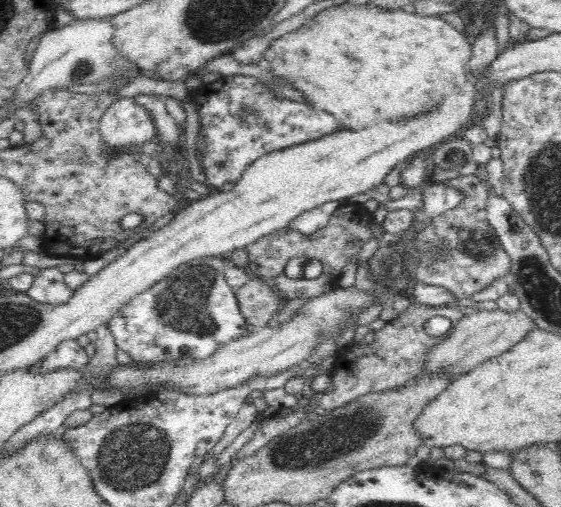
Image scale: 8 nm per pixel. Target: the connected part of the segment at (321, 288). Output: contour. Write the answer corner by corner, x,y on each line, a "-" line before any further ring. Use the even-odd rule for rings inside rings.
345,201
330,216
328,226
317,230
312,234
302,234
298,230
284,227
267,234
256,242
245,246
248,251
250,265
246,270
255,278
258,278
272,286
272,289
288,301
293,298
312,298
319,294
333,291
339,286
340,275
347,264
357,260
365,242
372,239
376,234
370,229
373,221
373,213
368,211
364,205
-
307,256
310,259
316,258
322,263
321,275
315,279
292,279
284,273
284,268
290,258

